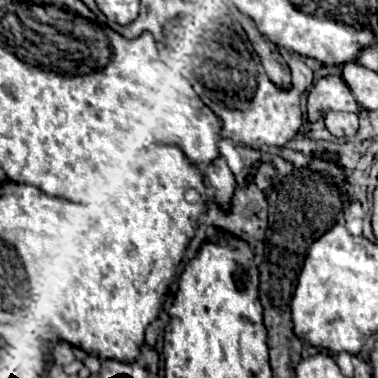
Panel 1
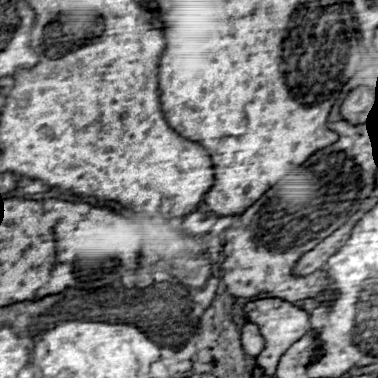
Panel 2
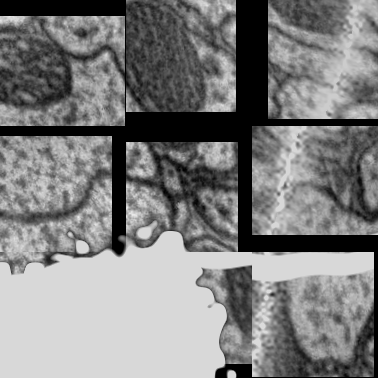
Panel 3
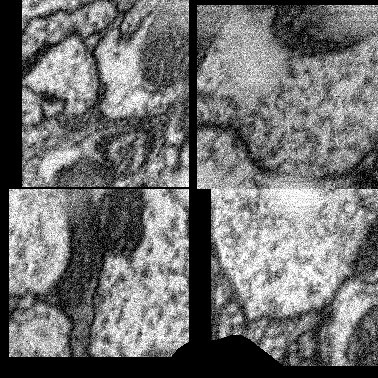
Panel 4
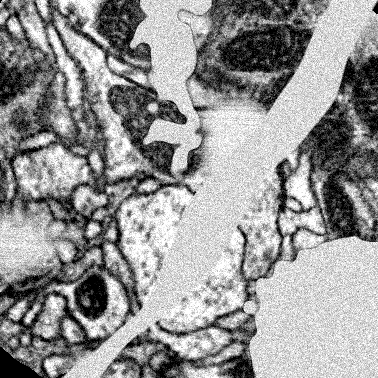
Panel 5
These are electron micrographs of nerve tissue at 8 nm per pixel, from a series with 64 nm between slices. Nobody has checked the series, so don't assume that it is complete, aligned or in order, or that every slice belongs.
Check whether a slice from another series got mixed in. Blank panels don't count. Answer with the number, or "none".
5

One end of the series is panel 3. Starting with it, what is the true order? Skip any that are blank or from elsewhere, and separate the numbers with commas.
3, 4, 2, 1

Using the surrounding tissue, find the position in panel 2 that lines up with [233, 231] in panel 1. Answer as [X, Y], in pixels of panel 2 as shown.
[133, 249]

